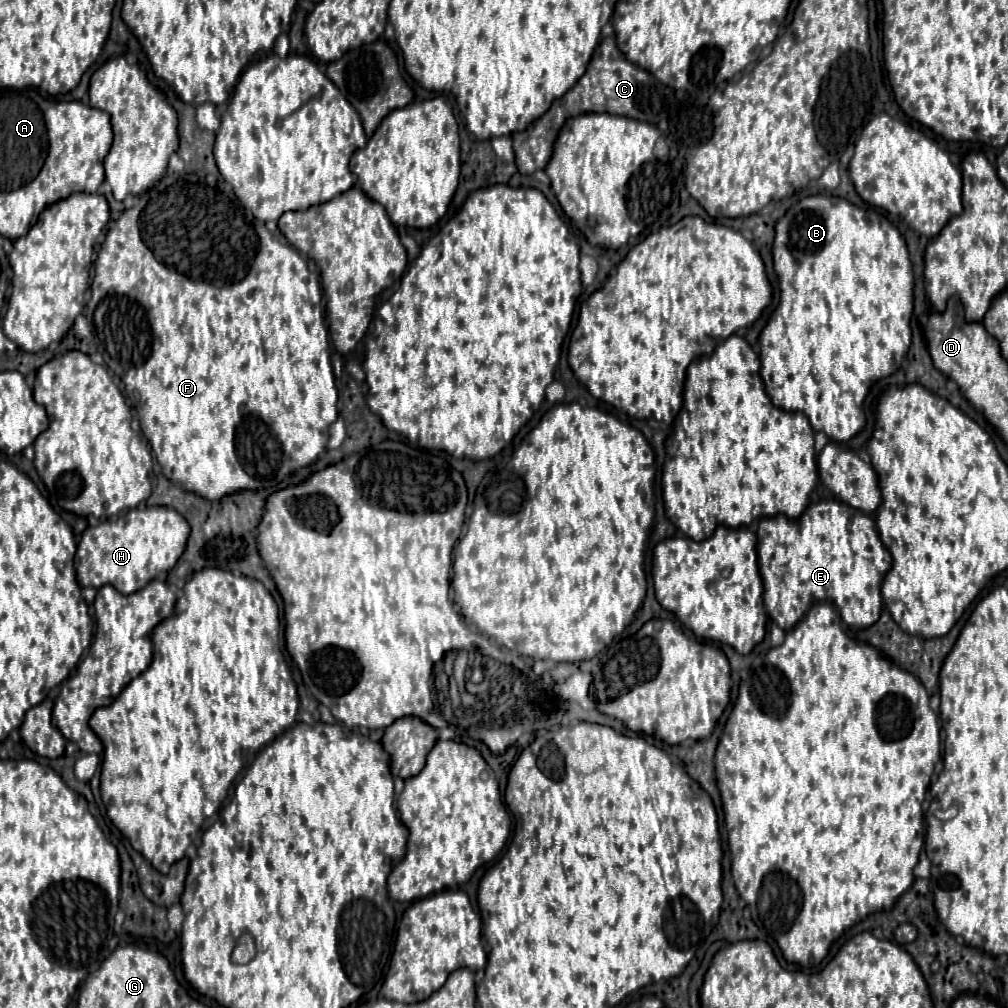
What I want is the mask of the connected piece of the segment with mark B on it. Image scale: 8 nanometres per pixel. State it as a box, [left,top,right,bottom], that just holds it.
[759,194,913,442]

